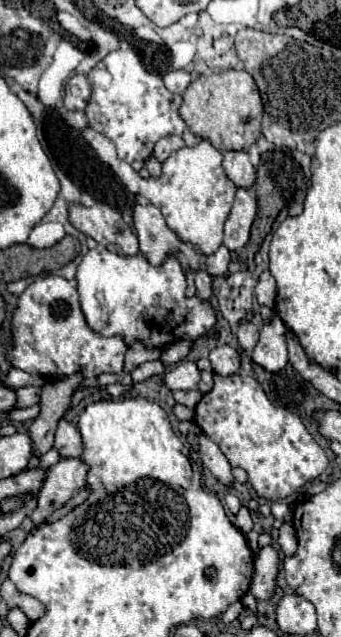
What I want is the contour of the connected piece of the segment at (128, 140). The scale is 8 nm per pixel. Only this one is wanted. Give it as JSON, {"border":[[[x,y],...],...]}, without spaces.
{"border":[[[122,47],[108,53],[90,73],[92,97],[84,113],[88,115],[90,127],[110,141],[118,149],[118,157],[126,163],[146,161],[152,155],[154,143],[166,135],[182,135],[186,123],[178,109],[182,105],[182,95],[170,93],[164,87],[160,75],[148,73],[142,65],[138,53],[132,47]]]}

